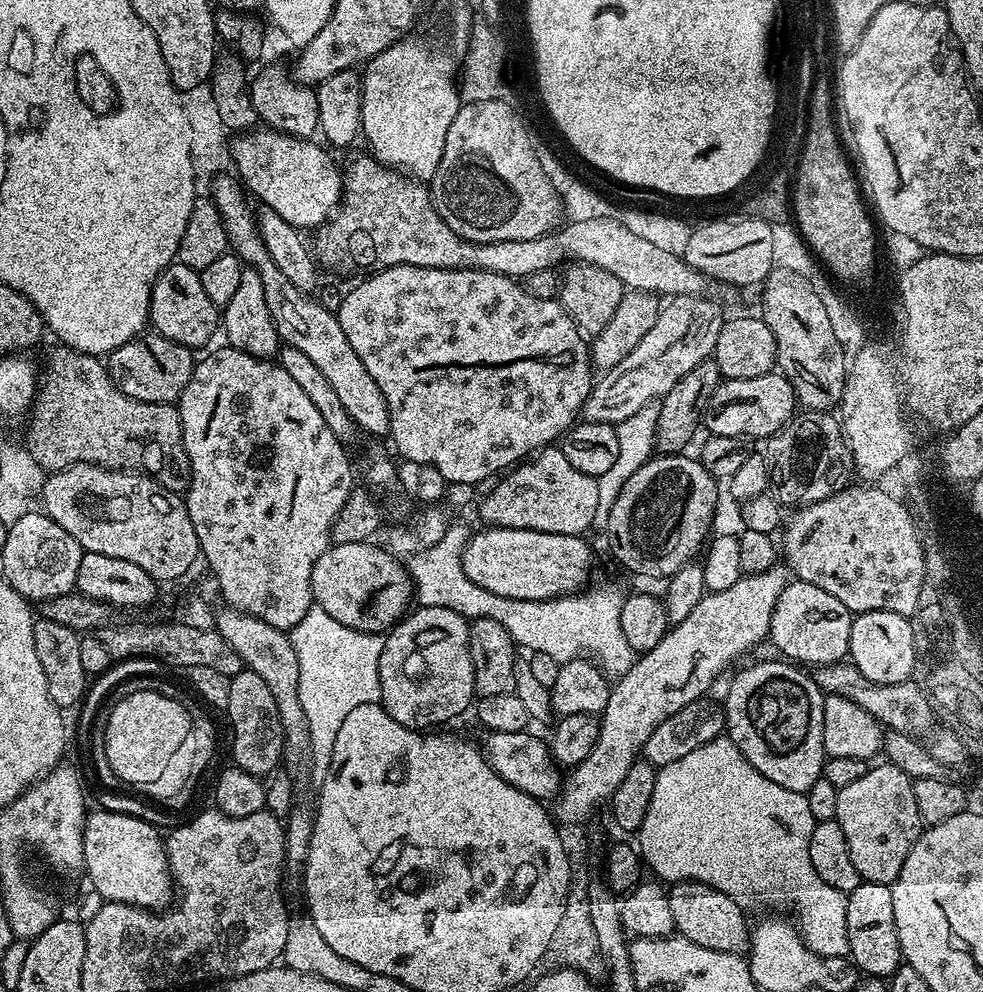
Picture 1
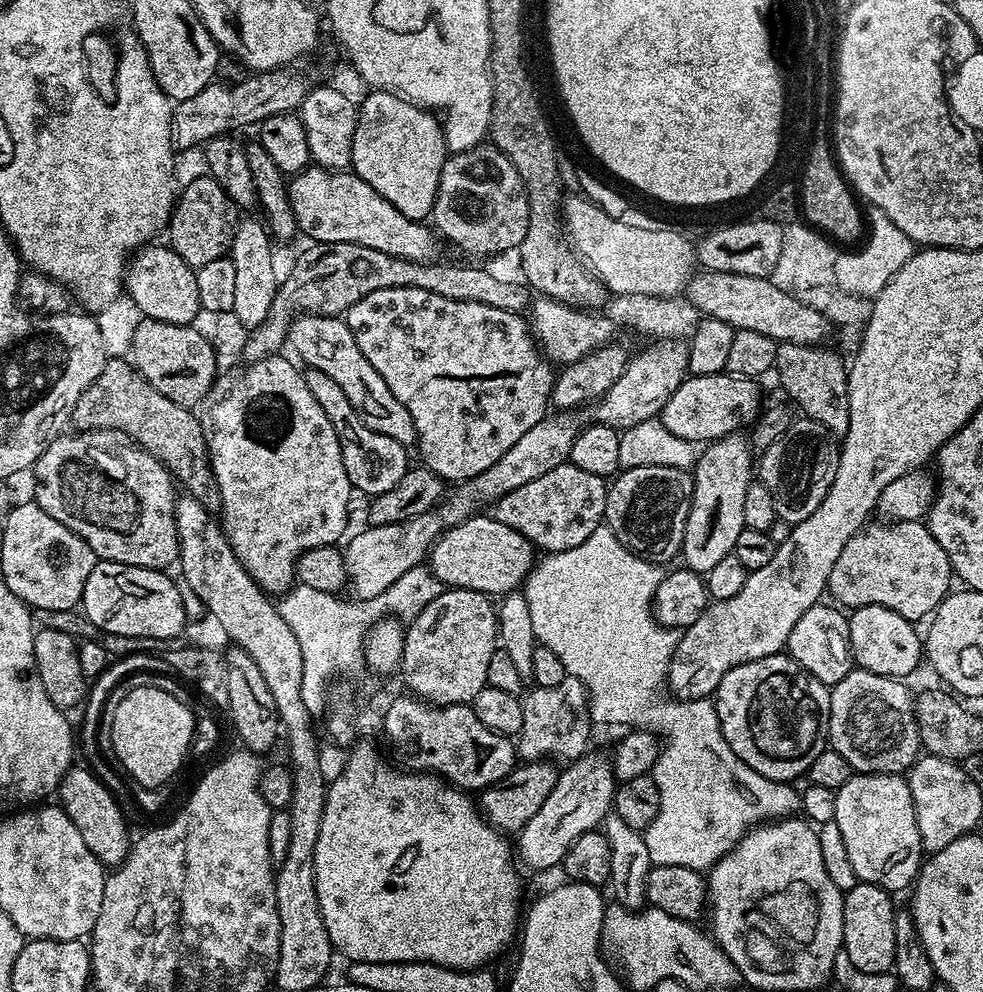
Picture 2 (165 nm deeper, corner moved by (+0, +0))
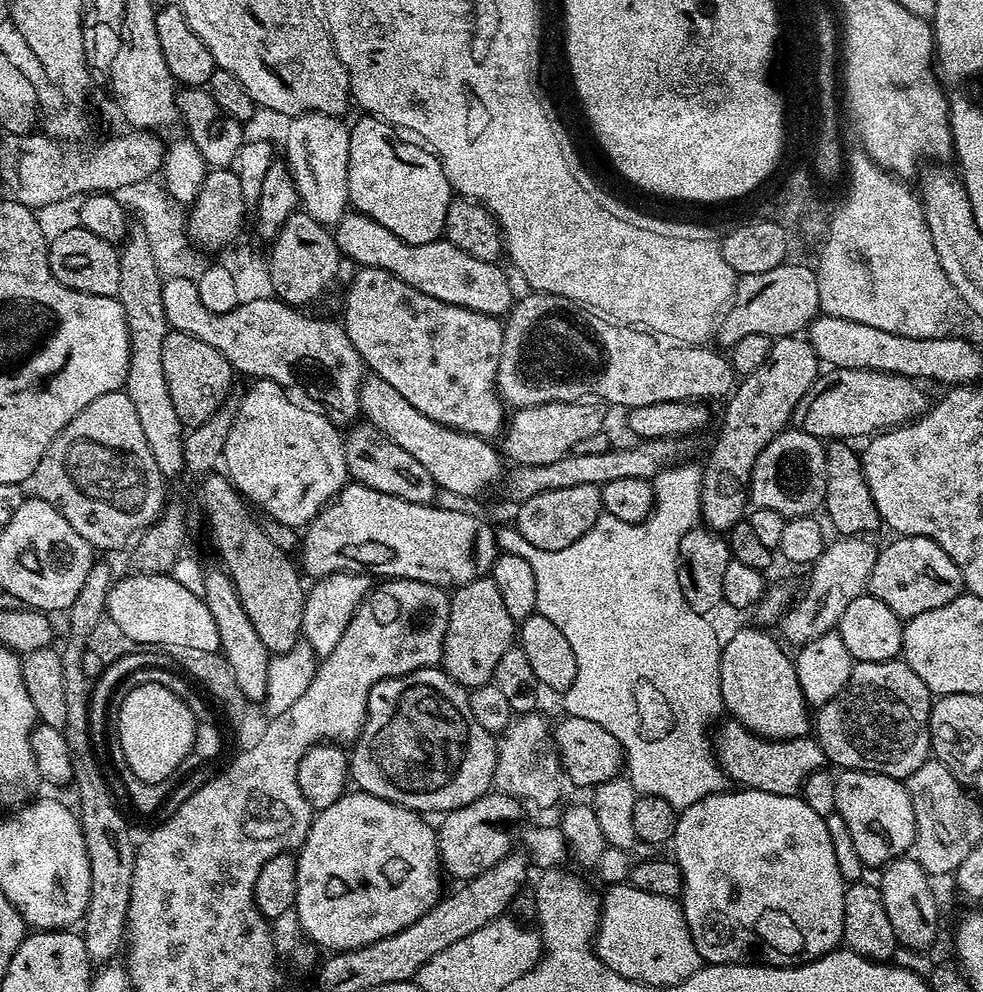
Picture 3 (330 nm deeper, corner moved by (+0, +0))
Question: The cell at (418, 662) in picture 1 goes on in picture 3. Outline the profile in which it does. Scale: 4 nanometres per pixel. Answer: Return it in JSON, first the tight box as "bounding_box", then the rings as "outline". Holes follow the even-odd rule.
{"bounding_box":[442,578,518,690],"outline":[[[481,578],[463,584],[451,593],[450,622],[446,626],[442,667],[450,679],[469,690],[492,683],[494,666],[498,658],[514,646],[518,636],[518,624],[510,618],[498,586],[491,578]]]}

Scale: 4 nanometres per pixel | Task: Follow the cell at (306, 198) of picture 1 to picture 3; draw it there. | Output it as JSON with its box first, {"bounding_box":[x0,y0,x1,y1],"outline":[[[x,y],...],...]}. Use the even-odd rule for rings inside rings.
{"bounding_box":[334,210,512,318],"outline":[[[355,210],[345,211],[339,224],[335,225],[334,235],[341,257],[348,259],[349,256],[360,268],[386,270],[402,278],[402,282],[414,286],[414,290],[430,294],[430,298],[497,318],[512,311],[512,284],[500,269],[501,265],[470,258],[466,250],[458,250],[458,246],[451,244],[447,238],[425,244],[407,244],[398,238],[398,234],[390,234],[386,226],[378,226],[374,218],[366,218]]]}

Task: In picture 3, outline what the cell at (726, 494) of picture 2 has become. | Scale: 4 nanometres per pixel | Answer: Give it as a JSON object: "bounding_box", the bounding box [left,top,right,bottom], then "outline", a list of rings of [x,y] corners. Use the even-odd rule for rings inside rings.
{"bounding_box":[700,335,822,533],"outline":[[[803,335],[777,336],[770,346],[770,354],[766,354],[766,362],[733,387],[723,405],[724,421],[720,424],[720,437],[713,442],[708,461],[702,464],[704,477],[700,514],[703,523],[713,533],[727,533],[729,528],[741,523],[750,504],[748,483],[758,454],[762,454],[765,446],[779,432],[789,427],[794,406],[798,406],[802,394],[810,390],[821,371],[822,362]]]}

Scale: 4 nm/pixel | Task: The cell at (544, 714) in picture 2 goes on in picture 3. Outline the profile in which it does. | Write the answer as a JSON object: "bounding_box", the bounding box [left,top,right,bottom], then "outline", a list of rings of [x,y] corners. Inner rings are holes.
{"bounding_box":[492,711,566,808],"outline":[[[539,711],[521,715],[503,733],[496,750],[492,783],[495,791],[505,792],[525,806],[552,808],[560,800],[560,791],[566,788],[566,777],[556,752],[553,725],[540,715]]]}

